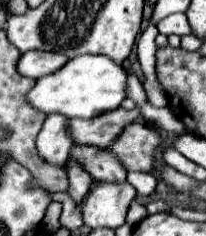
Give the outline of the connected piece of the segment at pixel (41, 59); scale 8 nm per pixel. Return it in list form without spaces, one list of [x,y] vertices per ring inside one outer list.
[[[26,51],[20,55],[16,69],[20,71],[20,75],[30,77],[30,79],[38,79],[42,75],[50,75],[52,71],[60,69],[64,63],[68,61],[66,55],[62,53],[48,53],[48,51]]]

